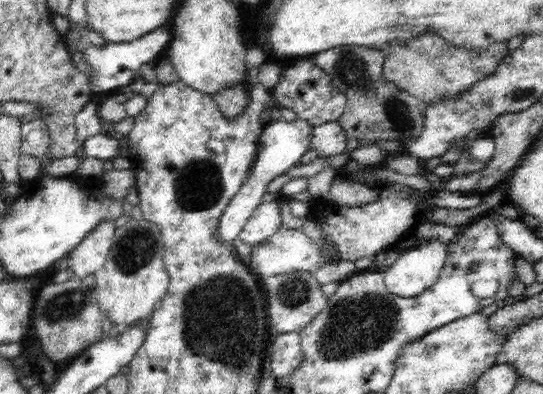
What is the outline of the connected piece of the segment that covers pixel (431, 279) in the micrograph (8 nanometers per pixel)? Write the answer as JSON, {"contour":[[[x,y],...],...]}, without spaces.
{"contour":[[[431,239],[407,249],[399,254],[394,264],[388,265],[388,270],[383,273],[385,286],[390,295],[400,297],[414,297],[429,290],[438,281],[446,264],[447,245],[440,240]]]}

